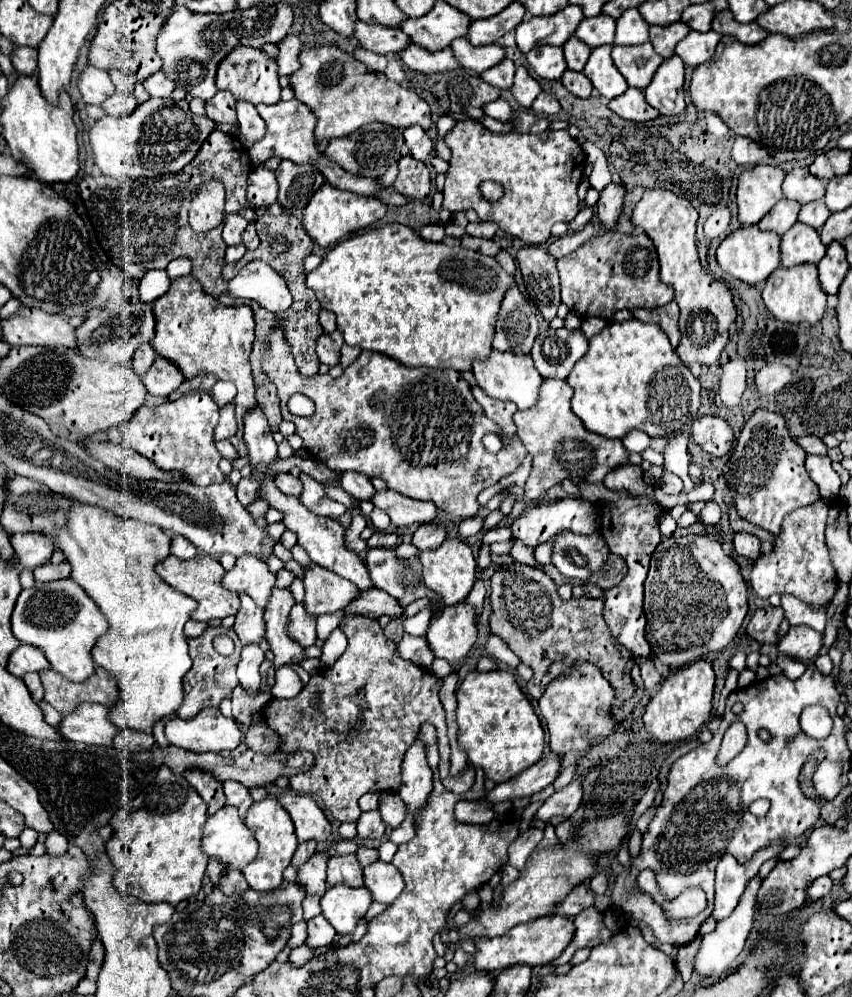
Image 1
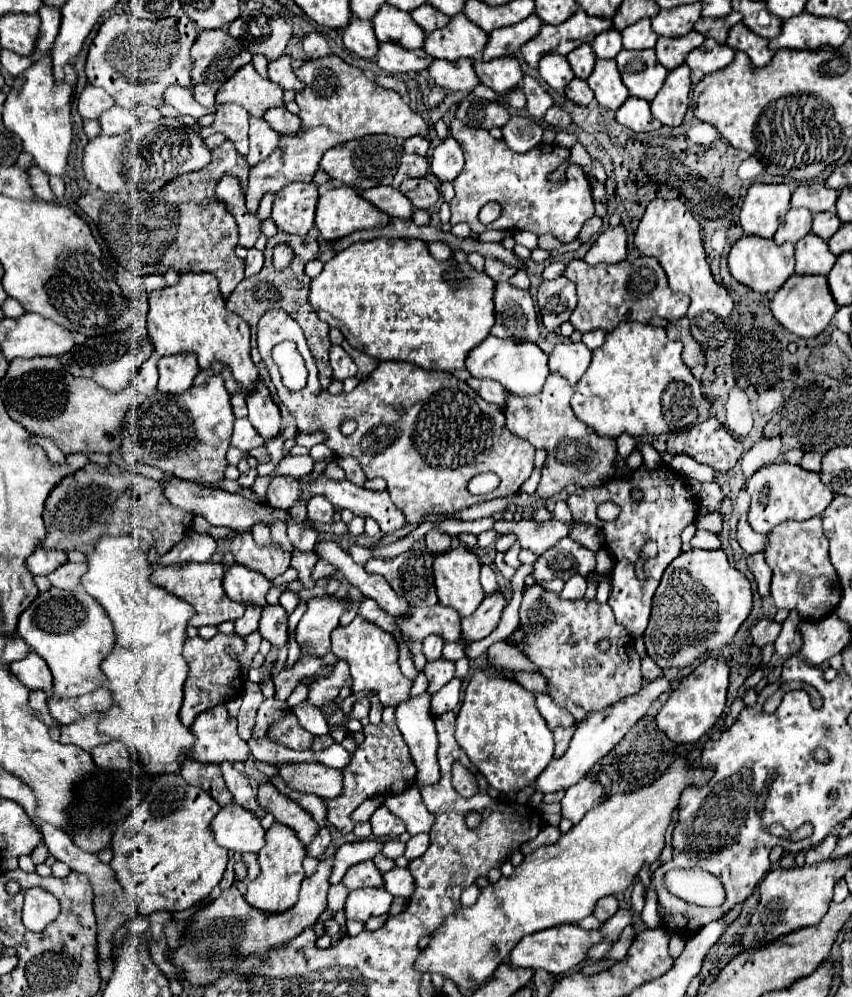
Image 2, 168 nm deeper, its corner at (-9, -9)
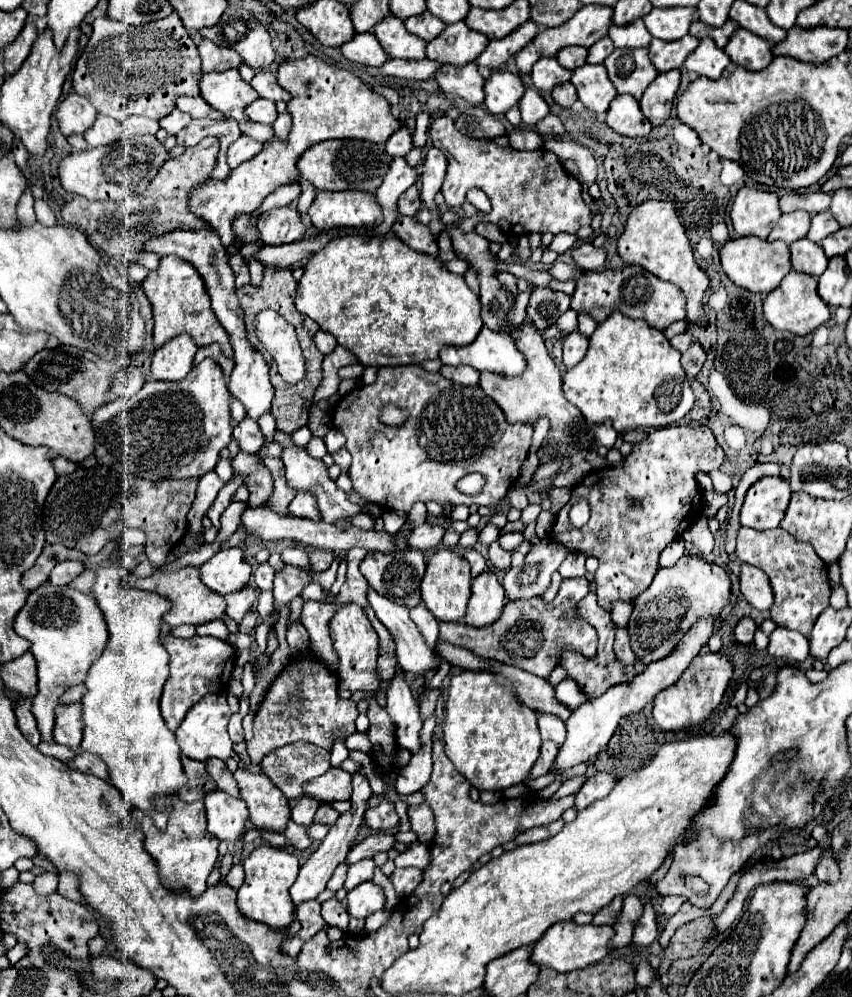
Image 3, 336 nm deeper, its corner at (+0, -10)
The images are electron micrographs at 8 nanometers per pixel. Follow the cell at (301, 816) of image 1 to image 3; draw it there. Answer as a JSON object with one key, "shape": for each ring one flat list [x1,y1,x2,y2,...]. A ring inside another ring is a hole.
{"shape":[[238,767,232,775,248,805,252,825,282,833,290,819,290,807,284,793,274,787,266,775,254,775,242,767]]}

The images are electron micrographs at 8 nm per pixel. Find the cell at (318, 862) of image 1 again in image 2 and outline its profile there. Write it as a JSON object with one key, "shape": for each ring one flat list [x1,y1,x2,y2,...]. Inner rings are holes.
{"shape":[[363,840,363,842,343,844,341,848,337,848,337,852,333,854,333,866,331,866,329,882,339,884,349,866,353,866,355,862,363,862,363,860,373,858,381,850,381,846,383,846,381,840]]}

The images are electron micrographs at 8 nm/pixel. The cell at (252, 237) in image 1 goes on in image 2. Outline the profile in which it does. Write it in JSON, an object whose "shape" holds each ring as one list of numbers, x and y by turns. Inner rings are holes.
{"shape":[[249,248,247,260,245,260,245,276,253,276,263,268,263,252,257,248]]}

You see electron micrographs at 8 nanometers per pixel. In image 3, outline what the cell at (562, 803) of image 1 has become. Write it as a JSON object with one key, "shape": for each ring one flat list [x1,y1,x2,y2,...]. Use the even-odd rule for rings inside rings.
{"shape":[[600,771,600,773,592,775,590,779,586,779,586,783,582,785,582,789,576,793,576,809,582,811,592,801,606,797,612,791,614,785,616,785,616,775,614,773]]}

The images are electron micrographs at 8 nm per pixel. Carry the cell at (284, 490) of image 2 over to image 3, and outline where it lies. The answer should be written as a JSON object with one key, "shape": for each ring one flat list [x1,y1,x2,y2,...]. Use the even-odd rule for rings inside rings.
{"shape":[[240,451,232,459,232,469,234,469,234,475,238,475,250,491,248,505,250,507,266,505,266,501,270,499,272,489,274,489,274,481,272,481,272,475,270,475,268,467,262,465,256,455]]}

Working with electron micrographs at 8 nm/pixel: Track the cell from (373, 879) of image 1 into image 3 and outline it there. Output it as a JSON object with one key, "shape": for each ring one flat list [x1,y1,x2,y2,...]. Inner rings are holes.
{"shape":[[406,867,406,869,396,869,394,875,390,877,394,889,396,889,396,895,398,897,406,897,410,895,416,885,422,881,422,871,420,869,414,869,414,867]]}

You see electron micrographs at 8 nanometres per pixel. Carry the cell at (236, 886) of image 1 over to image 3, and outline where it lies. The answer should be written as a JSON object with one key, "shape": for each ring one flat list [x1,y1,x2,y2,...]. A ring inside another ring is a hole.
{"shape":[[236,863,236,865,230,869,230,873,224,877,224,881,226,881,232,889,240,889,240,885,244,883,244,871,242,871,242,865]]}

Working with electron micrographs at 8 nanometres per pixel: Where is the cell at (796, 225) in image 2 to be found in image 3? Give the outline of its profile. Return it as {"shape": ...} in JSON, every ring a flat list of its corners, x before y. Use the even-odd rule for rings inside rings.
{"shape":[[794,211,782,215,776,223,774,231,768,235,768,241,784,241,784,239,802,239,810,229,810,215,806,211]]}

